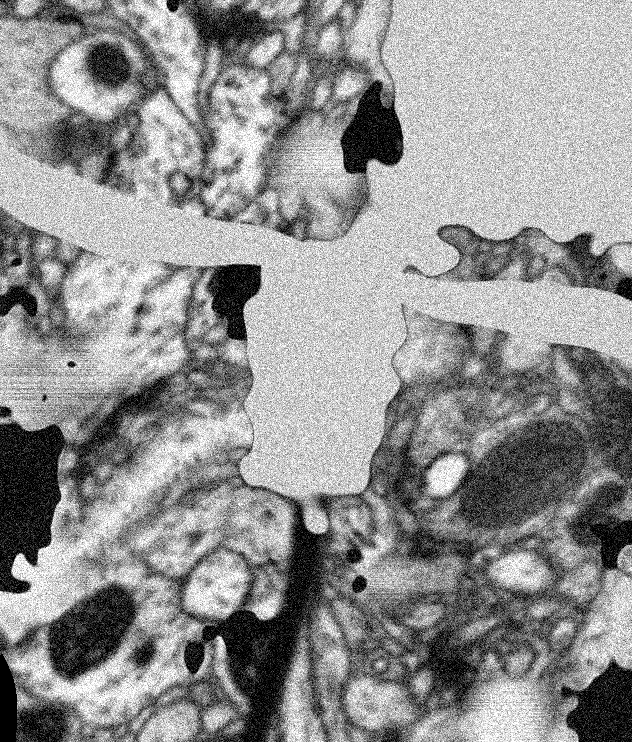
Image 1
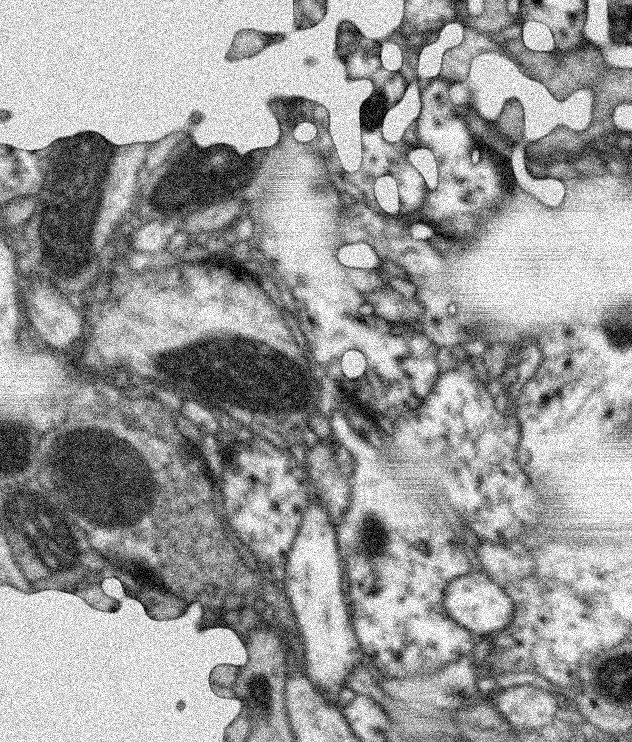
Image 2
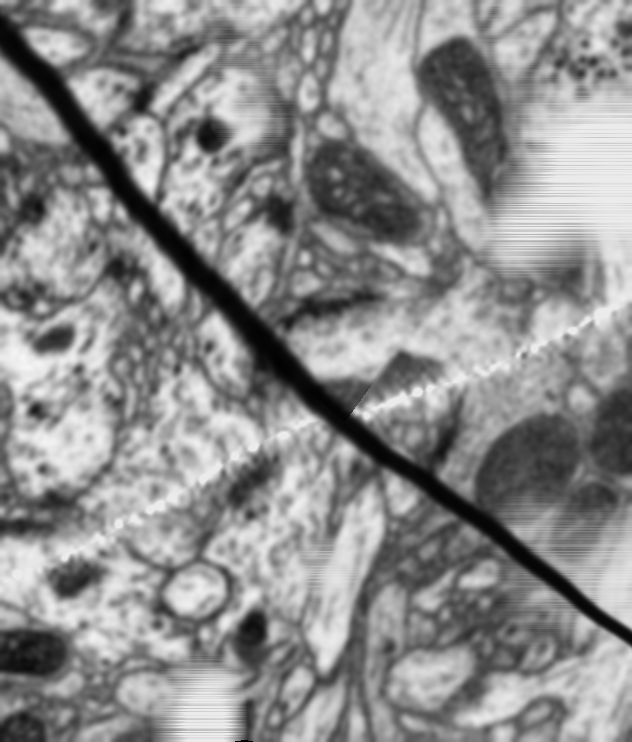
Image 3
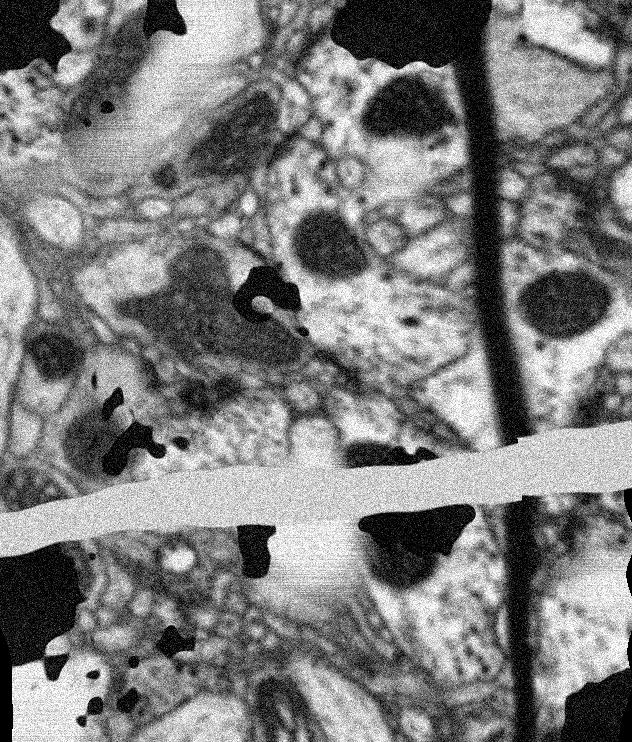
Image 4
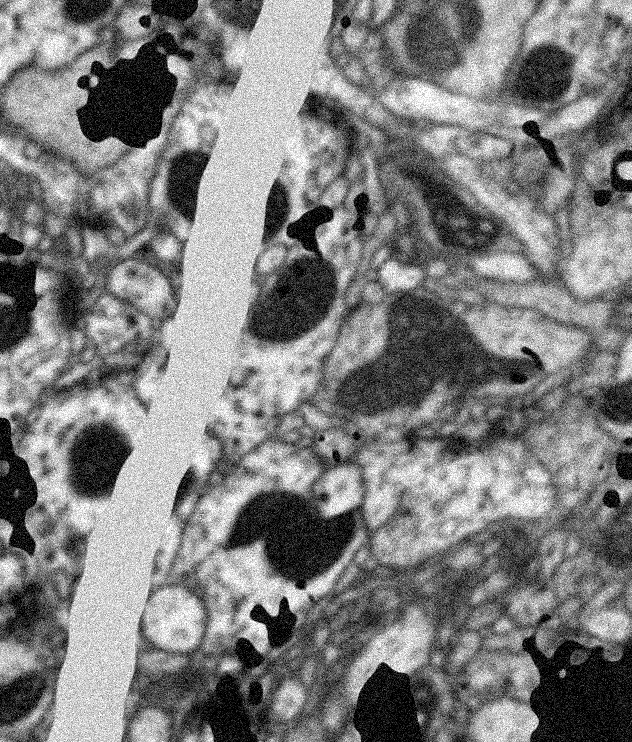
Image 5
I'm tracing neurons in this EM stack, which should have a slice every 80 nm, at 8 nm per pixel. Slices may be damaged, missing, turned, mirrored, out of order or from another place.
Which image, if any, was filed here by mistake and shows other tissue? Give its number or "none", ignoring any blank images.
none

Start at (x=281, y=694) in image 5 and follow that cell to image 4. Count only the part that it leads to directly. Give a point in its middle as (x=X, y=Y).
(x=413, y=723)

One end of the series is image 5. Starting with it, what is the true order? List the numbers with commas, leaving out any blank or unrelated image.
5, 4, 2, 3, 1

